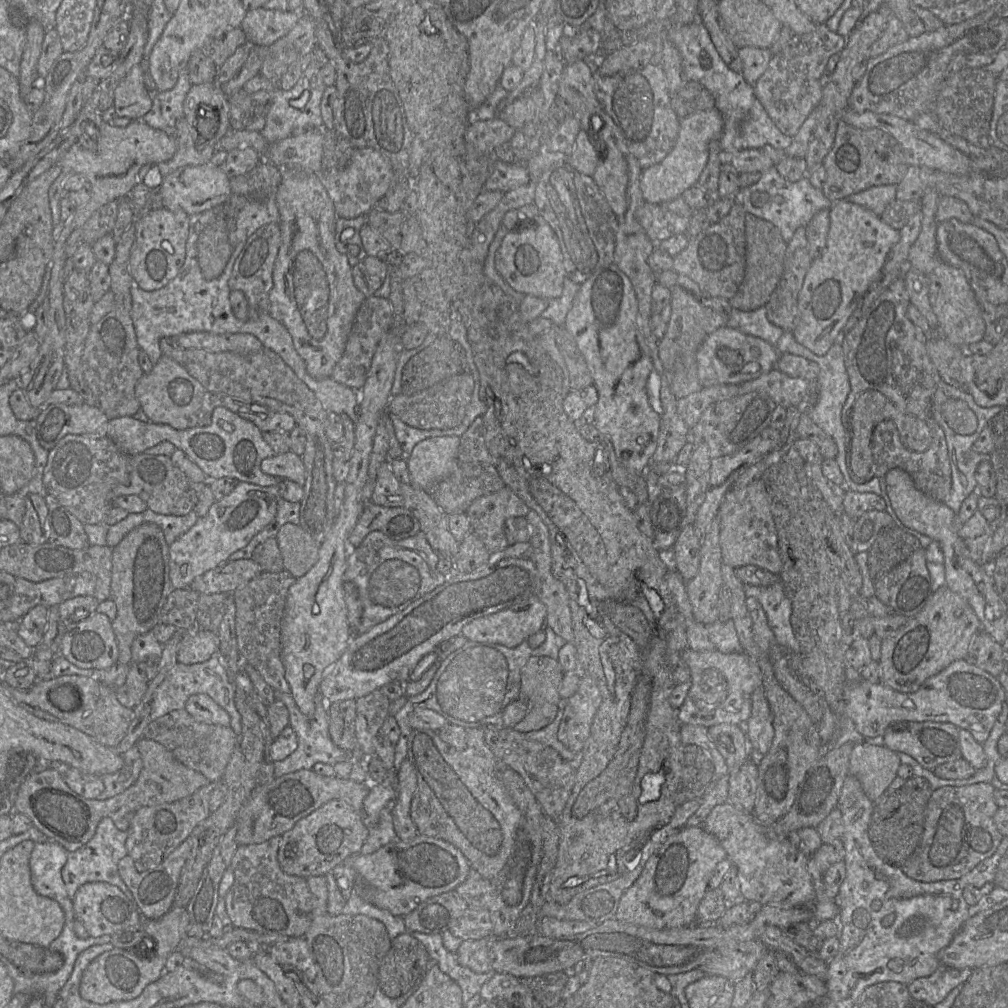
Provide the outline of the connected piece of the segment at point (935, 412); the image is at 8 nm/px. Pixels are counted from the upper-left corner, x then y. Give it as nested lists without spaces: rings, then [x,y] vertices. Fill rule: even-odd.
[[[943,380],[931,398],[931,417],[944,431],[948,454],[951,464],[951,492],[944,501],[956,514],[961,509],[965,499],[977,489],[976,470],[983,461],[989,461],[991,454],[973,451],[973,444],[978,439],[982,430],[988,426],[989,421],[1004,409],[1003,406],[990,408],[979,406],[973,396],[966,389],[956,388]]]

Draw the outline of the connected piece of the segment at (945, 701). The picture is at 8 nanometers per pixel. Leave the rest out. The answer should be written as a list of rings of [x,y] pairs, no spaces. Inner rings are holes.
[[[964,658],[928,678],[915,692],[902,693],[881,682],[858,680],[852,684],[846,679],[844,714],[865,738],[883,736],[898,722],[950,722],[959,729],[968,730],[983,744],[1001,713],[1005,690],[997,677],[968,663]]]

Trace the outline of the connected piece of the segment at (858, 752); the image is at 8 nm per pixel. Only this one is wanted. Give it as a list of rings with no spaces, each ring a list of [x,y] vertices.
[[[856,744],[849,759],[849,774],[857,778],[873,802],[895,779],[900,764],[898,754],[884,745]]]

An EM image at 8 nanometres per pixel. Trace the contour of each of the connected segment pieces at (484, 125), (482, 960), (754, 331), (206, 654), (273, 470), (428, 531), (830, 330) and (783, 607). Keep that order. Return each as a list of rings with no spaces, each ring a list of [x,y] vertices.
[[[500,117],[491,120],[473,119],[469,122],[464,138],[467,144],[484,154],[493,154],[494,149],[510,141],[516,129]]]
[[[494,937],[479,940],[464,940],[457,951],[460,965],[479,974],[493,974],[490,949]]]
[[[765,306],[752,311],[741,311],[732,308],[728,323],[732,328],[744,334],[767,341],[774,348],[778,339],[784,333],[783,329],[768,320]]]
[[[201,628],[188,631],[177,652],[178,663],[187,665],[203,663],[219,650],[216,632]]]
[[[292,451],[274,454],[263,459],[260,468],[268,475],[290,480],[301,486],[305,482],[305,467],[302,457]]]
[[[389,460],[384,461],[378,471],[370,502],[387,507],[402,507],[410,510],[420,523],[420,532],[425,535],[431,547],[454,557],[459,550],[458,542],[449,530],[448,517],[436,504],[428,491],[422,490],[411,483],[403,483],[394,475]]]
[[[842,199],[830,209],[830,228],[822,253],[813,259],[798,296],[799,322],[791,332],[795,339],[816,355],[824,355],[842,337],[848,319],[858,306],[858,300],[878,278],[888,256],[900,239],[900,231],[892,228],[871,210]]]
[[[776,582],[765,587],[744,585],[743,589],[747,598],[755,598],[762,606],[766,614],[768,626],[775,636],[777,645],[782,647],[786,654],[798,653],[799,643],[795,638],[790,622],[792,604],[784,594],[782,584],[780,582]]]

